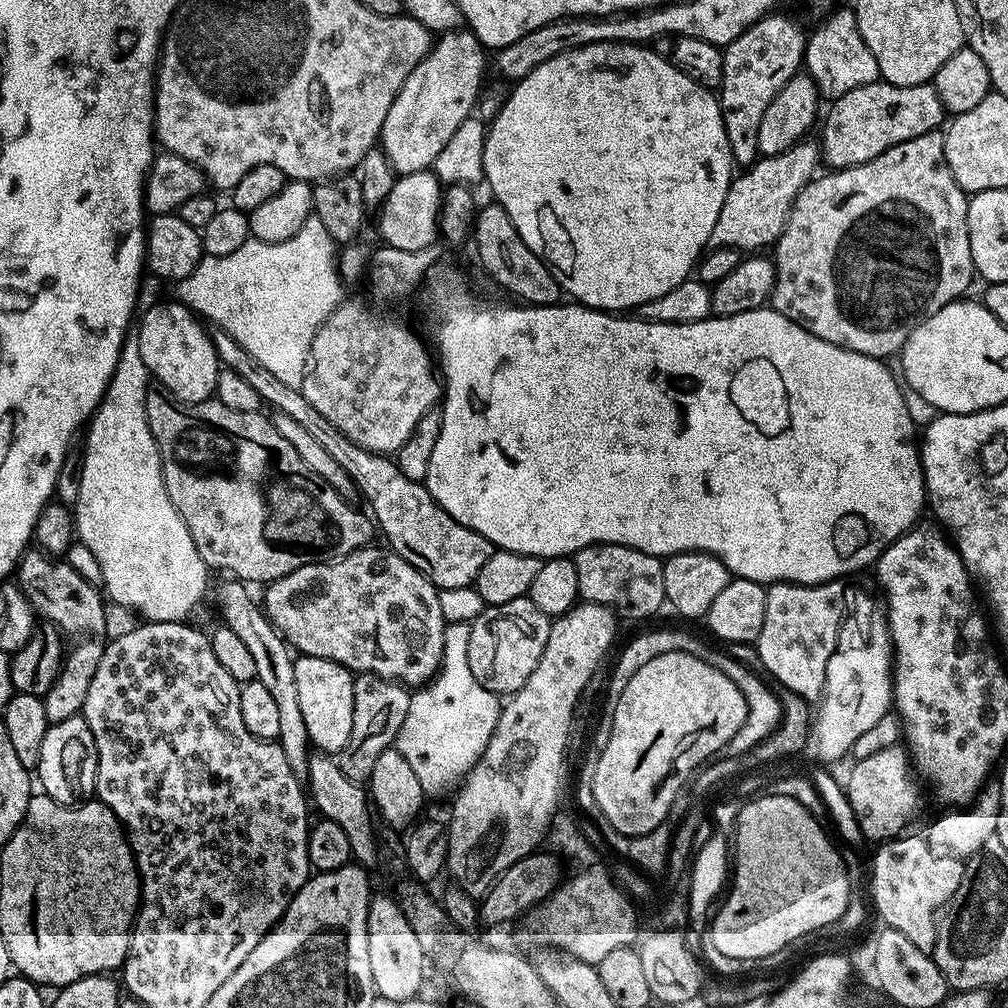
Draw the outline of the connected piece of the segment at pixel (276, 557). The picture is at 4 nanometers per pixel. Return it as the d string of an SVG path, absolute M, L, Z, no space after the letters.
M163 386L149 387L144 409L146 410L146 422L150 426L150 434L156 439L156 445L160 451L160 465L162 466L162 478L166 486L166 494L170 498L174 510L178 510L186 530L190 530L190 538L194 538L194 546L198 550L202 562L208 565L209 569L221 568L224 574L229 577L251 582L253 585L256 583L260 584L259 586L267 586L272 581L280 580L286 574L290 574L302 566L327 564L350 554L354 550L369 547L373 543L373 521L367 515L364 517L358 509L351 508L345 497L339 496L321 476L314 474L314 470L310 470L310 466L306 466L306 462L302 462L302 458L298 458L294 446L290 446L290 442L286 442L286 438L282 438L282 434L278 434L278 430L273 426L271 419L267 415L264 417L263 411L239 412L238 410L230 410L230 406L222 406L222 402L215 398L187 404L186 401L180 400L173 394L169 388Z

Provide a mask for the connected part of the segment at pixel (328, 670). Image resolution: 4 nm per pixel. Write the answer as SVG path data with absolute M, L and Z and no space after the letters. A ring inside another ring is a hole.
M300 654L295 662L298 706L302 709L302 722L306 722L309 745L324 754L339 754L350 738L350 726L354 726L354 674L330 658Z

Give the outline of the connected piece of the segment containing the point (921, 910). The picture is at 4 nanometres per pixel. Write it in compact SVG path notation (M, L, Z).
M908 835L885 840L877 847L880 849L872 860L872 904L884 919L884 928L906 934L906 939L914 942L918 950L931 954L936 945L938 913L952 901L958 886L962 886L965 861L941 854L923 835Z

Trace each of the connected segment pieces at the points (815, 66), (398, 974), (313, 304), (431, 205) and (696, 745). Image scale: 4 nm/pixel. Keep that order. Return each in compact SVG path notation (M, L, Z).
M851 7L838 8L829 11L825 15L829 16L810 32L804 45L802 61L807 75L812 77L821 97L829 101L837 100L842 94L850 94L850 90L858 90L858 86L874 84L880 80L878 62L874 62L870 46L862 42L855 11Z
M373 895L368 901L366 942L370 946L370 974L374 974L374 986L381 997L408 1000L419 993L420 983L424 980L426 957L397 901L388 896Z
M314 215L308 216L302 230L298 230L294 238L286 238L286 242L267 244L249 238L241 248L234 250L234 254L226 254L226 258L205 256L189 276L174 284L175 299L179 303L191 308L209 325L230 334L230 338L234 338L242 350L254 354L266 370L271 370L280 381L286 382L286 386L298 389L304 386L304 372L308 369L314 334L318 334L326 318L330 318L332 311L345 299L343 287L338 267L338 245L330 238L326 226L322 226Z
M431 170L397 176L390 194L386 194L384 203L378 209L380 221L376 228L385 245L398 250L417 252L423 248L432 248L438 237L438 217L442 207L442 185L436 173Z
M675 652L674 654L658 654L658 658L646 662L646 666L642 666L642 670L638 670L638 674L634 674L634 678L627 683L626 690L622 692L618 704L614 706L614 724L613 729L610 730L610 740L605 748L600 751L598 764L594 766L592 788L594 798L596 804L601 808L602 814L609 820L610 826L623 835L640 836L650 834L663 820L667 820L670 804L674 801L676 794L685 791L686 785L684 783L687 782L688 775L690 775L690 780L690 777L701 765L711 761L713 757L722 752L723 747L734 738L738 730L742 730L742 722L746 722L747 713L748 703L742 694L742 690L738 690L738 686L734 686L734 682L730 682L730 678L726 678L726 674L722 674L722 670L710 666L699 656L691 656L685 652Z

